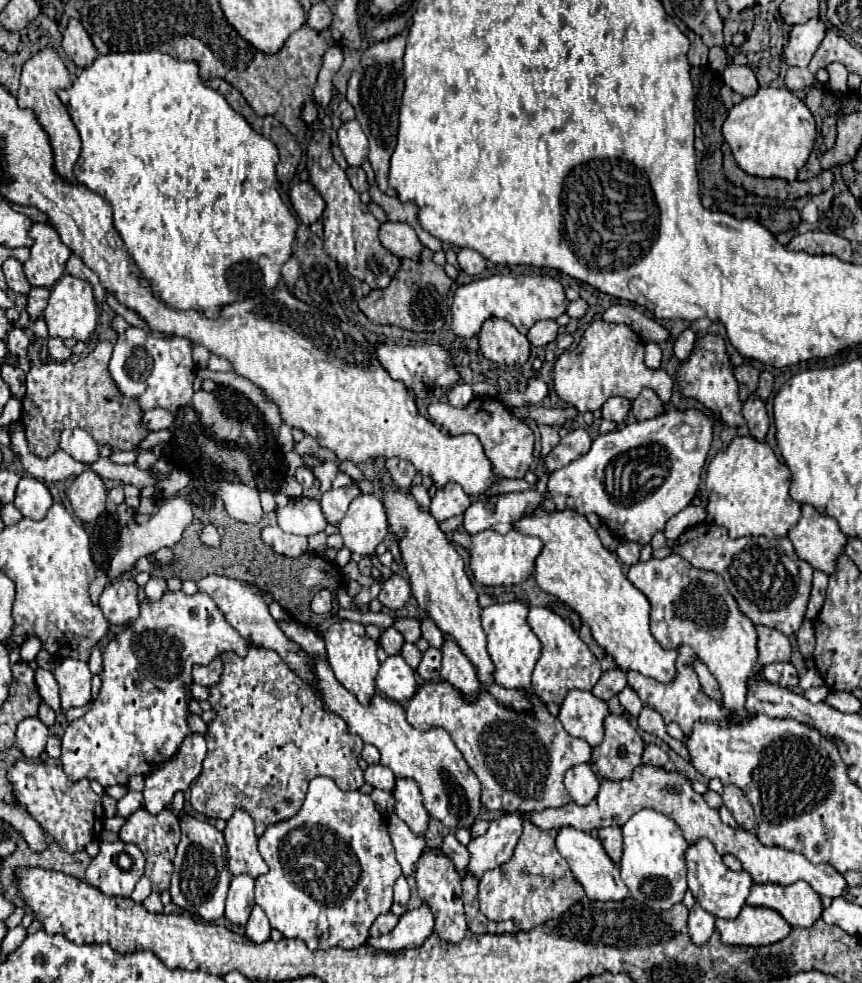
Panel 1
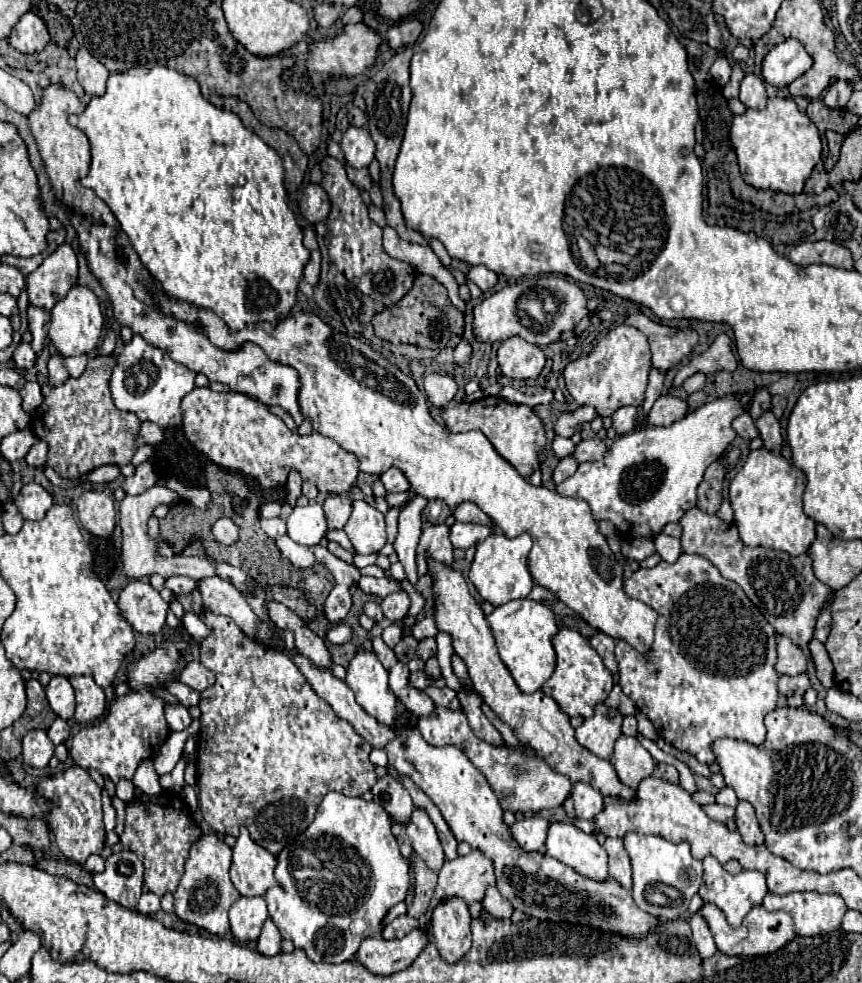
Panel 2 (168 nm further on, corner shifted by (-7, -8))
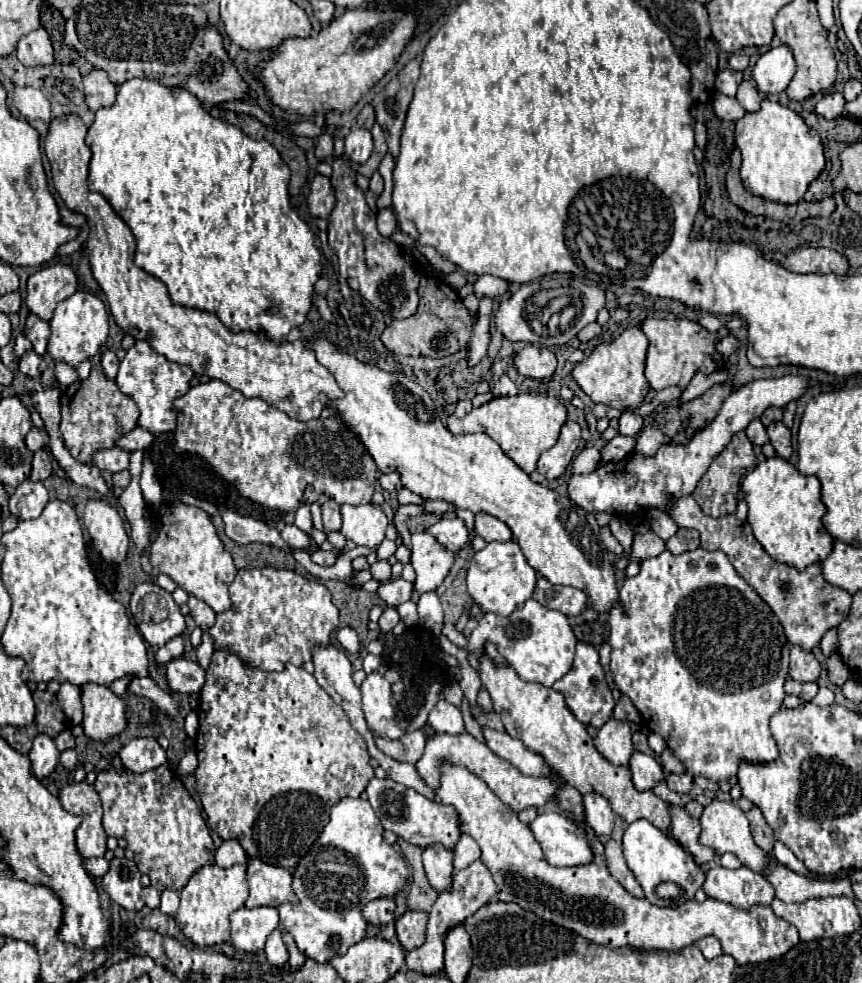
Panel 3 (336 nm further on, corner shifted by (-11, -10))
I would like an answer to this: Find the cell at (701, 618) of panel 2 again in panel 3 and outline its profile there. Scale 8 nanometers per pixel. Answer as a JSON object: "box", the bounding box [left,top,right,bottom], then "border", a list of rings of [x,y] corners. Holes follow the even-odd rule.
{"box":[608,547,790,783],"border":[[[702,547],[694,551],[686,551],[680,555],[672,555],[670,551],[664,551],[656,557],[650,557],[640,563],[640,573],[636,577],[628,577],[618,591],[618,603],[608,611],[608,625],[610,625],[610,647],[612,647],[612,661],[610,661],[610,671],[614,677],[616,687],[620,689],[622,695],[628,695],[636,709],[642,715],[644,725],[664,737],[668,743],[670,751],[682,761],[686,767],[686,773],[690,775],[702,775],[714,783],[728,781],[730,777],[736,777],[740,761],[748,763],[770,763],[778,759],[778,747],[776,741],[770,733],[770,717],[780,711],[782,699],[784,699],[784,681],[788,675],[788,655],[790,655],[790,643],[784,635],[784,629],[778,621],[778,617],[772,613],[772,609],[760,599],[760,595],[740,577],[722,551],[706,551]]]}

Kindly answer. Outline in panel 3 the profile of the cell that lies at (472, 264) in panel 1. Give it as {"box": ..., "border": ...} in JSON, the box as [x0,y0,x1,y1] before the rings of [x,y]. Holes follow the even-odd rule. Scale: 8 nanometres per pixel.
{"box":[474,275,508,299],"border":[[[482,275],[474,283],[474,295],[478,299],[482,299],[482,297],[490,297],[490,299],[502,297],[506,291],[508,291],[508,283],[500,277],[494,277],[494,275]]]}

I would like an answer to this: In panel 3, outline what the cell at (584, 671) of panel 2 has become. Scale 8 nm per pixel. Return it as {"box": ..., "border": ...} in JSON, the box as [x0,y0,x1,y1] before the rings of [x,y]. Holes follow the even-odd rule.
{"box":[554,643,614,729],"border":[[[578,643],[576,645],[576,657],[574,657],[572,669],[560,681],[554,683],[554,689],[564,695],[568,709],[574,713],[574,717],[582,725],[592,725],[592,727],[600,729],[612,717],[614,699],[612,699],[612,693],[606,685],[604,669],[598,661],[598,649],[588,645],[588,643]]]}

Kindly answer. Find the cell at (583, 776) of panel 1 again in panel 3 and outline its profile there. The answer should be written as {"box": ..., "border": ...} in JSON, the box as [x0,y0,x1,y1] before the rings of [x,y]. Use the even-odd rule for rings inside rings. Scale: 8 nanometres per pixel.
{"box":[582,793,614,837],"border":[[[598,793],[584,795],[582,803],[584,803],[588,825],[596,831],[596,835],[608,837],[614,829],[614,813],[610,809],[610,803]]]}

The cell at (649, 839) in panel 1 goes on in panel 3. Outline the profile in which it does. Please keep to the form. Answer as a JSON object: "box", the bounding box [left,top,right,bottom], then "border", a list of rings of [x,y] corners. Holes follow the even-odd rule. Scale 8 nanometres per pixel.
{"box":[622,819,704,907],"border":[[[638,819],[632,825],[628,825],[624,831],[622,847],[624,847],[624,859],[628,863],[628,869],[638,879],[638,883],[646,893],[646,899],[652,905],[678,907],[694,899],[696,889],[700,889],[704,883],[704,871],[700,869],[700,865],[694,863],[692,855],[684,847],[680,847],[676,841],[670,841],[668,835],[664,835],[658,827],[650,825],[650,821]],[[668,887],[672,889],[670,897],[666,893]]]}

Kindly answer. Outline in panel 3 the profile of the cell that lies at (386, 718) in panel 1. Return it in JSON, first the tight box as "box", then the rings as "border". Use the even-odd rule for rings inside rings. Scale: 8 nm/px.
{"box":[436,765,800,965],"border":[[[444,765],[442,767],[442,781],[440,781],[440,789],[436,791],[436,797],[444,805],[456,807],[456,811],[460,813],[460,821],[462,821],[462,833],[470,835],[480,845],[482,863],[490,869],[490,873],[494,877],[500,901],[514,901],[522,909],[528,909],[528,911],[536,913],[538,917],[552,921],[556,925],[562,925],[566,929],[572,929],[578,935],[582,935],[594,943],[608,945],[614,949],[624,947],[624,945],[632,945],[636,949],[648,949],[648,951],[650,949],[678,951],[678,949],[684,949],[686,945],[696,943],[698,939],[702,939],[706,935],[714,935],[722,943],[724,953],[732,955],[738,965],[746,965],[746,963],[762,963],[762,961],[782,957],[786,951],[790,951],[800,941],[794,925],[776,917],[774,911],[764,905],[754,905],[750,909],[736,909],[728,903],[708,897],[704,903],[698,903],[692,899],[692,901],[686,901],[678,907],[656,907],[656,905],[650,905],[646,899],[638,899],[638,897],[630,895],[610,875],[610,871],[602,859],[592,861],[590,865],[576,865],[576,867],[562,867],[562,869],[548,865],[530,827],[524,825],[522,821],[518,821],[518,813],[512,811],[508,805],[504,805],[488,789],[488,785],[482,779],[478,779],[474,773],[470,773],[466,767]]]}

